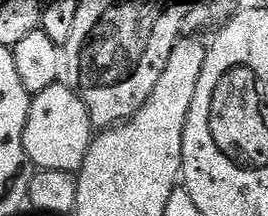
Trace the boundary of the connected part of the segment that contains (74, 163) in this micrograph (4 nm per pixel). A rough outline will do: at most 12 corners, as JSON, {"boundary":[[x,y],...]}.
{"boundary":[[74,87],[32,95],[23,148],[37,170],[80,171],[93,121]]}

